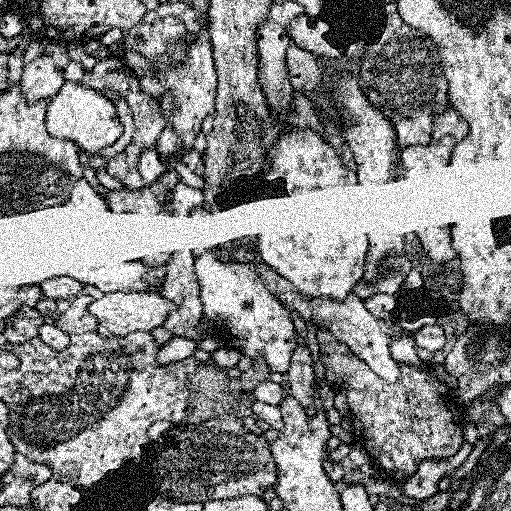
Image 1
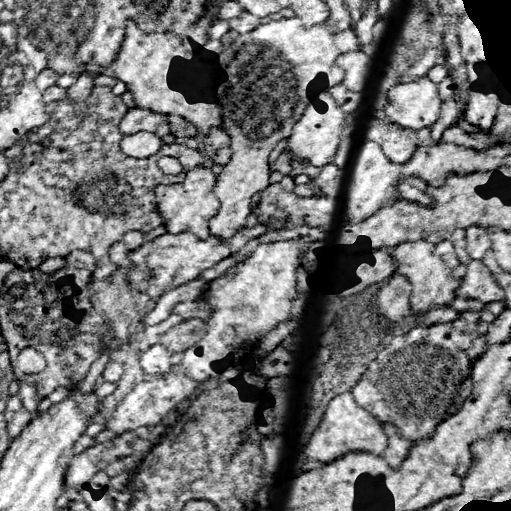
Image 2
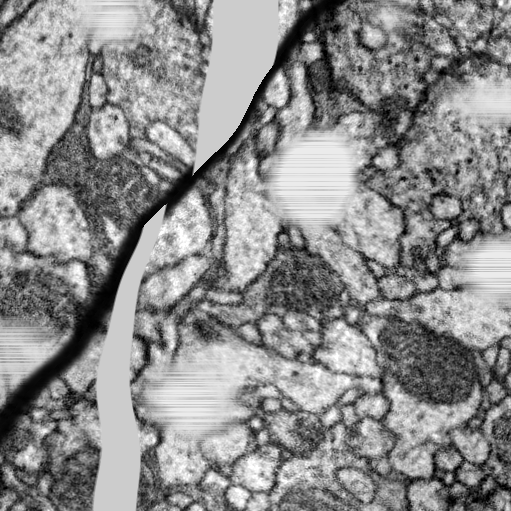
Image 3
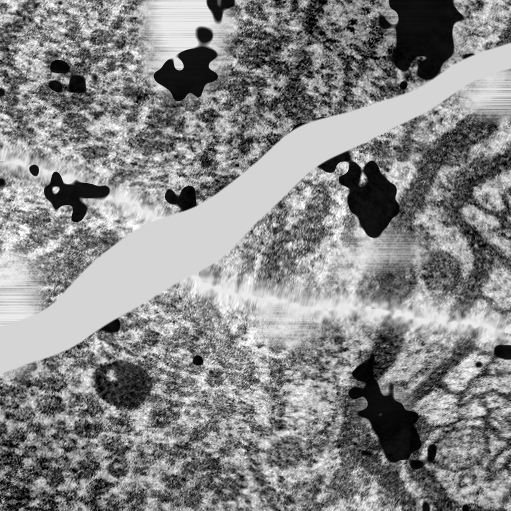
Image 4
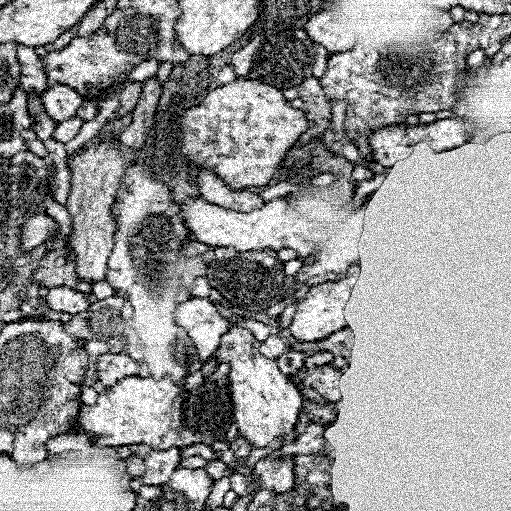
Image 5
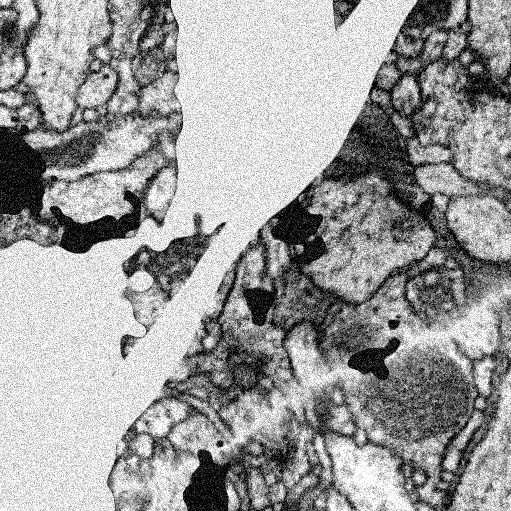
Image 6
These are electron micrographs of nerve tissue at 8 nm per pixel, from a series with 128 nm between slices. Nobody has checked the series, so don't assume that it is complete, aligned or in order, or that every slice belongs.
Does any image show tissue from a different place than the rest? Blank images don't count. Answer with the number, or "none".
4

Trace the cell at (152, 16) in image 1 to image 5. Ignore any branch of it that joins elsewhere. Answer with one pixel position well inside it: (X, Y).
(59, 176)

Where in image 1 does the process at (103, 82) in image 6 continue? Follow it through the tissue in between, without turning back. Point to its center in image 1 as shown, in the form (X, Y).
(40, 79)

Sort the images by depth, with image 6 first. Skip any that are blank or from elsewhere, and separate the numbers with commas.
6, 5, 3, 2, 1

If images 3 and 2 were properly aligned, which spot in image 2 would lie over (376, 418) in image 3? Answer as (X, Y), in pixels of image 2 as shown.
(345, 91)

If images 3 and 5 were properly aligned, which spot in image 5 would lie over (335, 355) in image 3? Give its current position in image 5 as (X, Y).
(187, 321)

